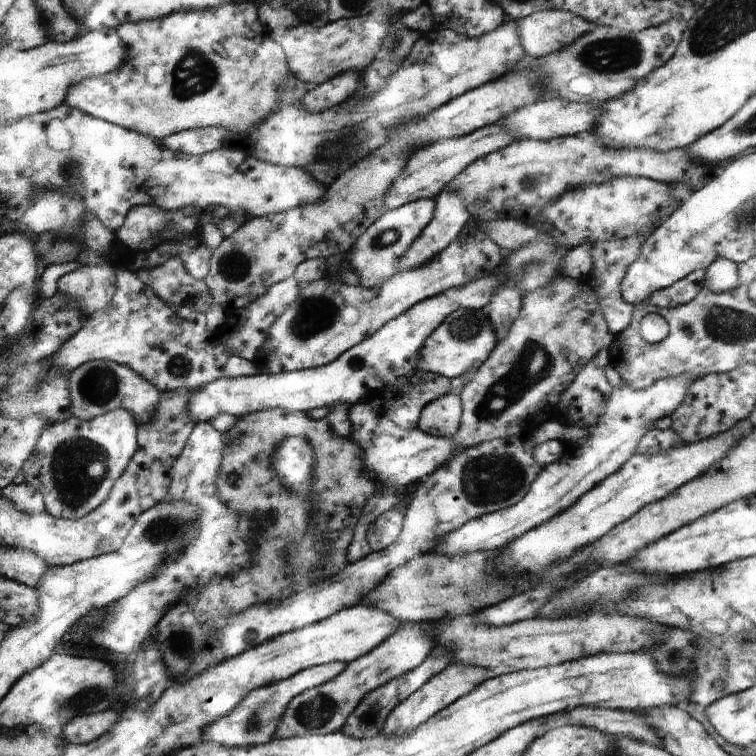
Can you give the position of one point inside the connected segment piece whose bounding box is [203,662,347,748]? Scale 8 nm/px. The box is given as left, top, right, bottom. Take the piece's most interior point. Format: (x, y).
(254, 721)

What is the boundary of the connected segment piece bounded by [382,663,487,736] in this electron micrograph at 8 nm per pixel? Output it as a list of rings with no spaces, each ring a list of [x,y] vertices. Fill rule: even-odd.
[[[451,663],[446,669],[442,670],[434,677],[427,680],[415,693],[412,693],[406,701],[398,706],[387,718],[384,725],[384,736],[394,736],[402,732],[410,732],[414,728],[422,726],[430,718],[434,718],[440,710],[444,710],[460,697],[470,693],[475,686],[486,681],[487,670],[481,666],[470,666],[470,664]]]

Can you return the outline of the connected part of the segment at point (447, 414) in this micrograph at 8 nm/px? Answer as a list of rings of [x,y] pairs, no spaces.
[[[452,392],[436,398],[427,405],[419,417],[419,429],[426,434],[454,438],[458,424],[462,424],[463,404],[458,394]]]

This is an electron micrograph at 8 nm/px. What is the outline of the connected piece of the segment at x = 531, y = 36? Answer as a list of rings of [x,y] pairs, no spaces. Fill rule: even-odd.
[[[543,10],[517,20],[524,52],[534,58],[560,52],[583,34],[596,30],[596,24],[586,22],[566,10]]]

